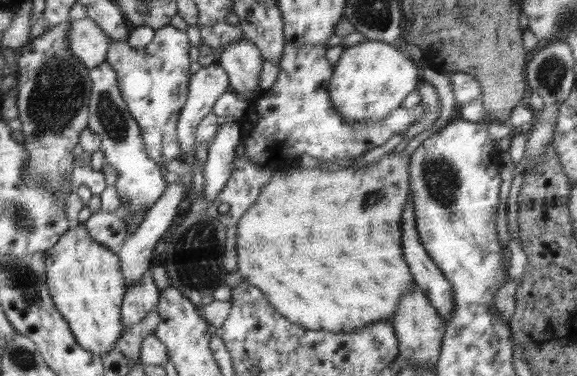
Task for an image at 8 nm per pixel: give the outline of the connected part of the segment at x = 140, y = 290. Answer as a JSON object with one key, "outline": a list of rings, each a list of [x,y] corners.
{"outline":[[[146,270],[140,280],[127,287],[120,305],[120,323],[124,324],[124,327],[140,323],[157,307],[160,292],[152,278],[152,270]]]}

